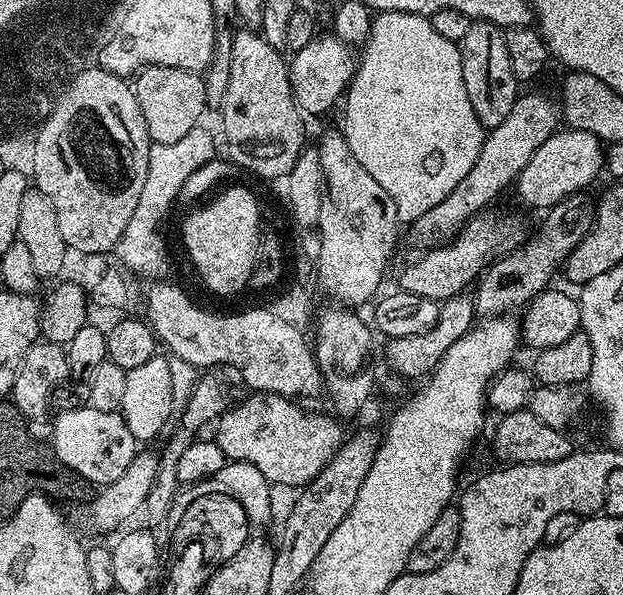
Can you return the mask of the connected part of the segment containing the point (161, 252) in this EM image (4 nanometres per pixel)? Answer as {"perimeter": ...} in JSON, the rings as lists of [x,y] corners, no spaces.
{"perimeter":[[[205,125],[195,126],[186,132],[182,139],[172,144],[153,143],[147,154],[147,170],[145,183],[142,184],[141,195],[138,196],[137,207],[126,224],[126,229],[116,245],[114,254],[118,256],[120,263],[133,275],[161,277],[162,270],[166,266],[168,254],[166,252],[166,240],[162,234],[162,222],[165,220],[168,210],[177,203],[182,186],[187,176],[194,172],[195,168],[208,163],[217,155],[216,144],[213,136]]]}

